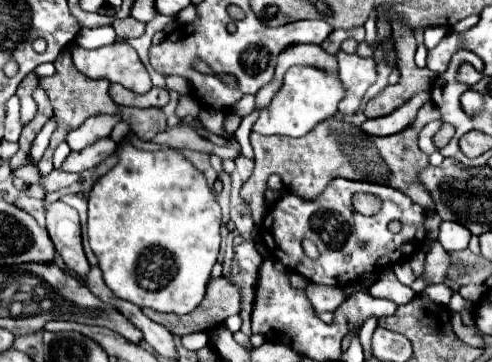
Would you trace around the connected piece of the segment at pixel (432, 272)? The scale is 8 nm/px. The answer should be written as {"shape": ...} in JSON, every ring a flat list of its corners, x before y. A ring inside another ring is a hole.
{"shape":[[429,238,429,250,427,250,427,260,425,260,425,272,423,278,429,284,443,282,447,278,447,270,451,266,451,256,445,248,441,248,439,240]]}

